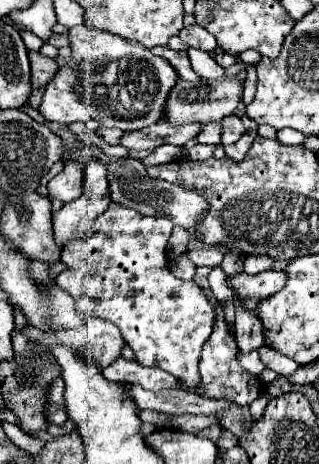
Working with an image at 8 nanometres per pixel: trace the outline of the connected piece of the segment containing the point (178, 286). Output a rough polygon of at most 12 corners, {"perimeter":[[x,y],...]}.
{"perimeter":[[109,208],[55,282],[143,366],[199,384],[215,312],[169,218]]}

